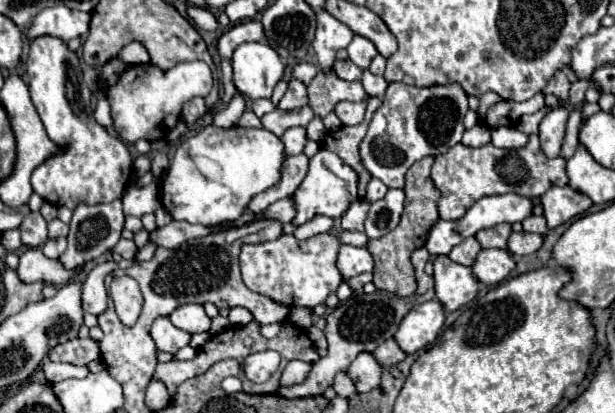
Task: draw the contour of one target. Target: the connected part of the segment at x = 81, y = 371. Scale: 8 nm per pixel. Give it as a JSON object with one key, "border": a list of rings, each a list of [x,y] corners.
{"border":[[[48,359],[42,361],[42,371],[44,371],[44,375],[50,383],[64,381],[68,377],[80,379],[80,377],[88,375],[88,367],[76,367],[76,365],[70,365],[70,363],[54,363],[54,361],[48,361]]]}

